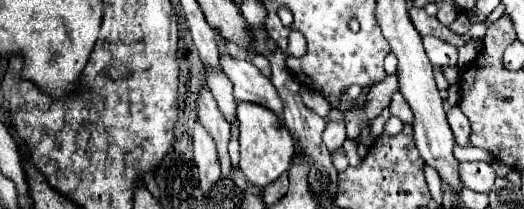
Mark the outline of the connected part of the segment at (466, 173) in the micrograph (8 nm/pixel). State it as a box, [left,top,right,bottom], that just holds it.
[459,163,495,193]

